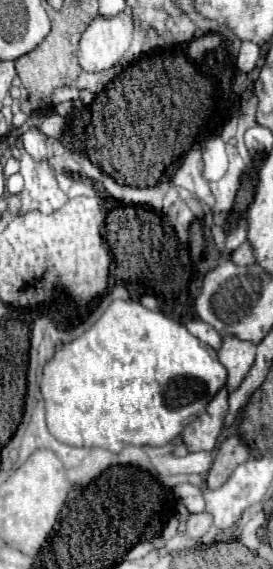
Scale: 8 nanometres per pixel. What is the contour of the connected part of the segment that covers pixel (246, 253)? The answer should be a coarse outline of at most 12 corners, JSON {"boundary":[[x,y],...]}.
{"boundary":[[248,242],[234,254],[232,262],[246,266],[254,262],[254,254]]}

